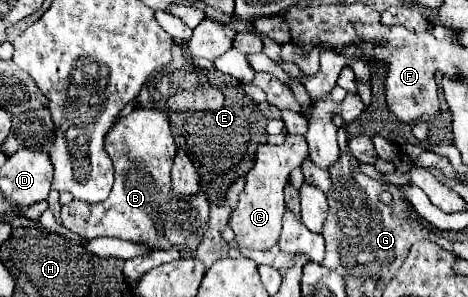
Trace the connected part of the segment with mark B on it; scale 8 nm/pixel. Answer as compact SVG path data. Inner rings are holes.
M149 108L133 110L111 128L105 138L105 150L115 164L115 184L109 198L97 204L83 200L69 202L61 210L63 226L85 238L115 236L143 242L151 250L195 250L209 218L209 202L201 198L201 204L169 204L171 166L177 146L171 136L167 114Z

